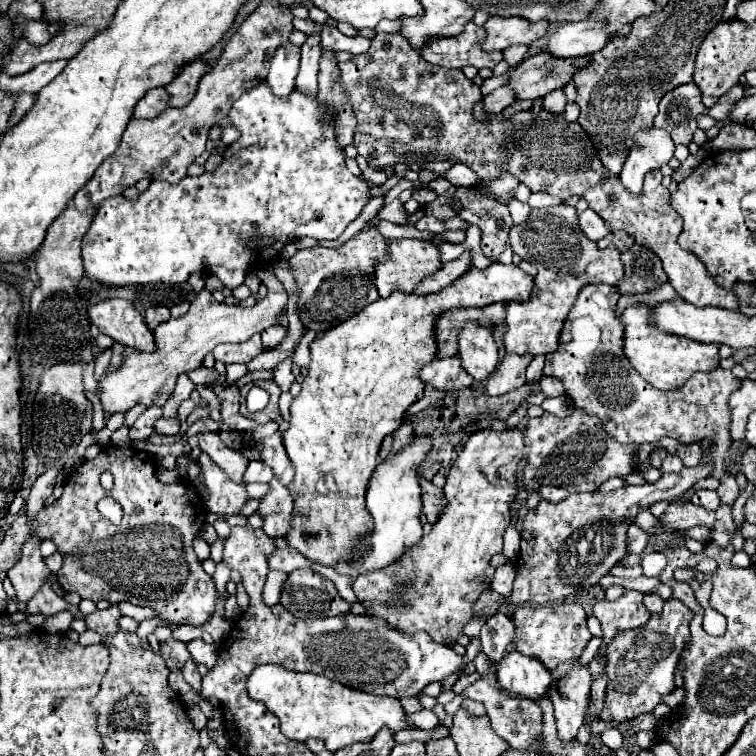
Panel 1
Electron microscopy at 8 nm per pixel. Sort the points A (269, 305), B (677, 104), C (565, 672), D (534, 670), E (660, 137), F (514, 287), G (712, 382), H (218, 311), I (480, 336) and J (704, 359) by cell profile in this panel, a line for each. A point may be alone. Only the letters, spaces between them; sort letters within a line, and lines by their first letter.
A H
B
C
D
E
F
G
I
J

